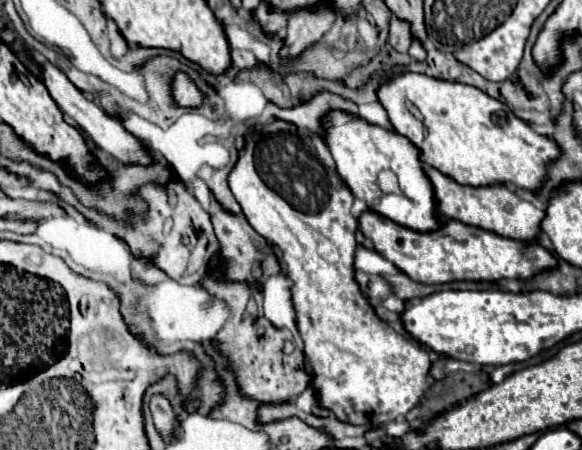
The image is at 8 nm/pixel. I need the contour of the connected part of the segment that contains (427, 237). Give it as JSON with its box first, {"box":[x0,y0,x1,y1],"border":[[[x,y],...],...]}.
{"box":[358,210,556,284],"border":[[[364,210],[358,218],[362,234],[372,240],[374,250],[390,260],[398,270],[408,274],[416,282],[424,284],[444,284],[452,280],[526,280],[532,274],[554,268],[556,260],[548,250],[536,244],[518,242],[512,238],[502,238],[494,232],[466,226],[458,220],[440,220],[440,226],[430,232],[416,232],[404,228],[372,210]]]}

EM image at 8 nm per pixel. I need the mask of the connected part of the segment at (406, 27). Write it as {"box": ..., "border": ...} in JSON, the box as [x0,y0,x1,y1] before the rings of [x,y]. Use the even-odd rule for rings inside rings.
{"box":[388,16,412,52],"border":[[[392,16],[392,24],[390,24],[390,36],[388,42],[392,48],[396,48],[398,52],[406,52],[412,44],[412,28],[406,20],[400,20],[396,16]]]}

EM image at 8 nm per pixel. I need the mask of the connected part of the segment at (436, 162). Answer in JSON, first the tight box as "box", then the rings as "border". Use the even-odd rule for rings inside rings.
{"box":[376,72,560,192],"border":[[[398,72],[376,90],[376,96],[392,128],[424,152],[424,164],[440,170],[458,184],[490,186],[508,180],[532,192],[546,174],[546,162],[560,154],[554,140],[536,134],[524,120],[516,118],[504,102],[468,84]]]}

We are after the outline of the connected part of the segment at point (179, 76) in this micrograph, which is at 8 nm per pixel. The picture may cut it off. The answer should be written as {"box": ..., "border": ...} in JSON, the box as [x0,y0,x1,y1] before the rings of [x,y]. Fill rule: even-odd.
{"box":[172,70,204,108],"border":[[[178,70],[172,78],[172,100],[182,108],[200,108],[204,104],[204,94],[196,86],[196,82],[182,70]]]}

